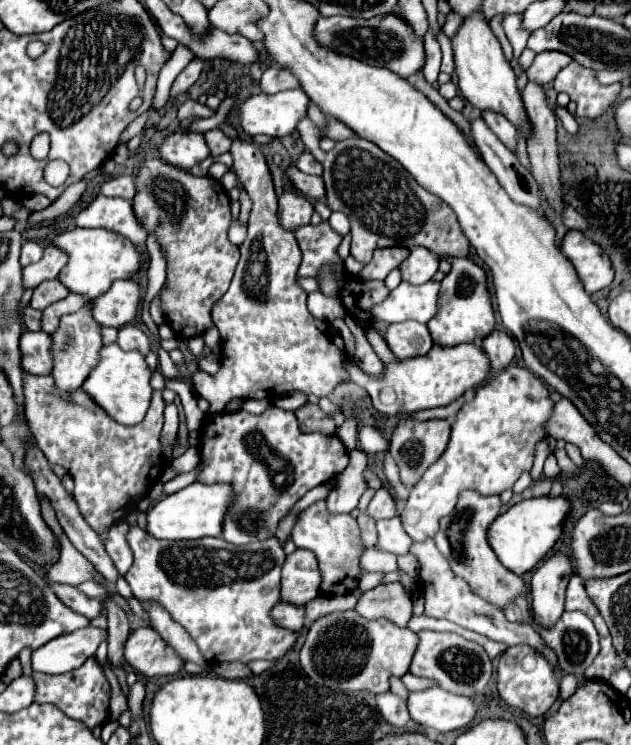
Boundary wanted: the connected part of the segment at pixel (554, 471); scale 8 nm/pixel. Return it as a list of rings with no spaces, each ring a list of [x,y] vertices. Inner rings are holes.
[[[553,453],[548,455],[544,462],[543,475],[546,478],[554,478],[561,472],[561,469],[557,463],[557,460]]]

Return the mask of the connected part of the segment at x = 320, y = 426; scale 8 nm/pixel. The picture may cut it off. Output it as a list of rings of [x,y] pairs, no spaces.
[[[305,405],[305,407],[297,409],[295,415],[299,419],[299,429],[305,433],[319,431],[323,435],[333,435],[337,429],[333,419],[327,413],[323,413],[319,405]]]

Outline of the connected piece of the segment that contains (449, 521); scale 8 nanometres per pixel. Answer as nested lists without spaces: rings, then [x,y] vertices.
[[[465,491],[457,503],[457,507],[441,519],[439,533],[435,535],[435,545],[443,553],[443,557],[449,561],[455,575],[463,577],[469,587],[489,603],[495,603],[497,607],[503,607],[513,597],[525,593],[525,583],[519,575],[503,567],[493,553],[493,549],[487,543],[487,529],[495,521],[495,517],[501,511],[501,501],[497,495],[483,497],[475,491]]]

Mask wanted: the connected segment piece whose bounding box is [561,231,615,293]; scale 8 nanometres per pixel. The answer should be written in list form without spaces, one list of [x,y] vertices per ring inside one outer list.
[[[569,231],[561,243],[561,251],[575,265],[575,271],[577,271],[587,293],[595,293],[599,289],[605,289],[607,285],[611,285],[611,281],[615,277],[615,271],[611,271],[611,261],[603,253],[603,249],[595,241],[591,241],[589,237],[585,237],[581,231]]]

